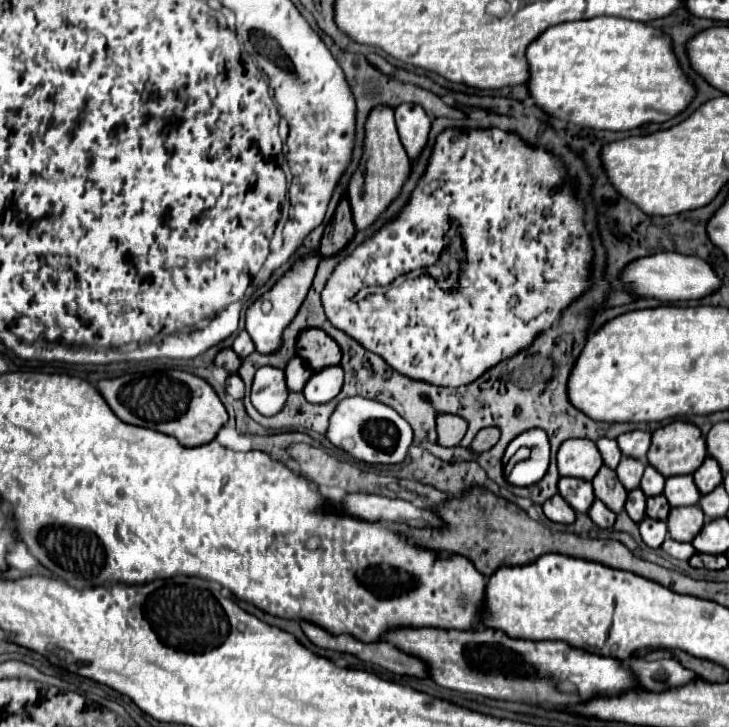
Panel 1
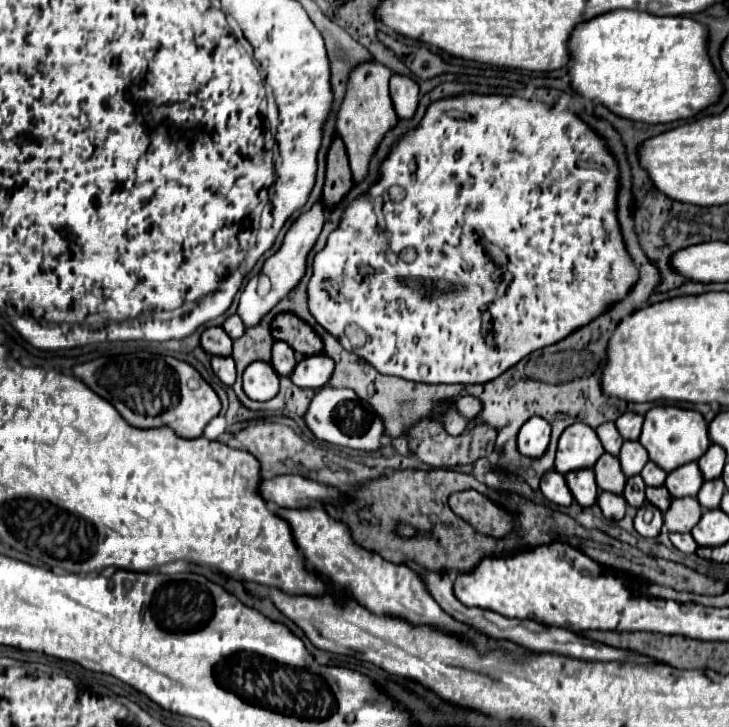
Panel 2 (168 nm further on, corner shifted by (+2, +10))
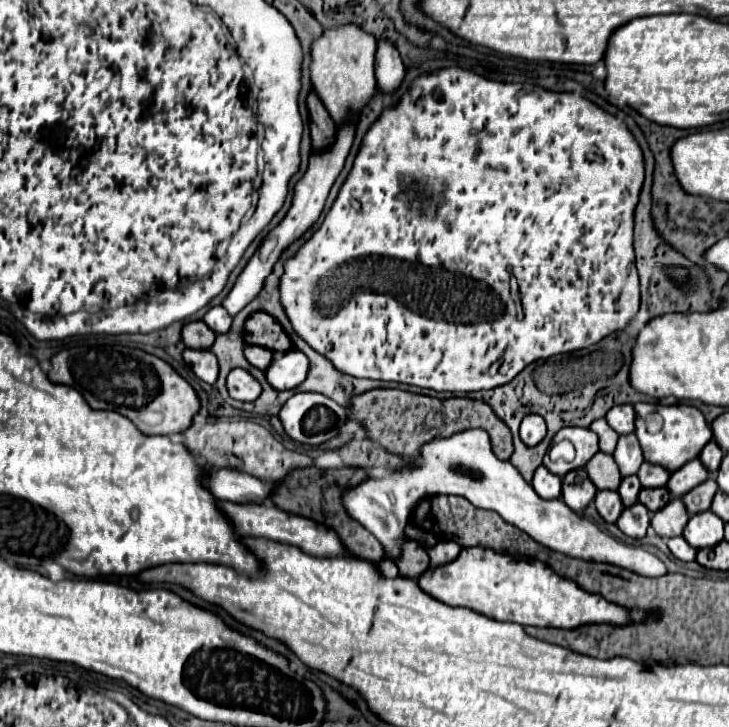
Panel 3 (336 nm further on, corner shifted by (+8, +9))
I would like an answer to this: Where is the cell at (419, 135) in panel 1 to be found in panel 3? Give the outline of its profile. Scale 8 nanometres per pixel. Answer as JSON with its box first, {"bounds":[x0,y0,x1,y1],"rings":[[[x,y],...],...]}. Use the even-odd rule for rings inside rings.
{"bounds":[376,41,406,93],"rings":[[[380,41],[376,51],[376,81],[382,93],[394,93],[406,77],[406,67],[390,41]]]}

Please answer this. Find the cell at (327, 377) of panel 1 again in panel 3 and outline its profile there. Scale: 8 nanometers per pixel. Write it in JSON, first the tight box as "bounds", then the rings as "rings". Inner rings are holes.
{"bounds":[266,349,310,391],"rings":[[[292,349],[282,357],[280,355],[274,357],[270,367],[266,369],[266,377],[274,389],[284,391],[298,387],[306,379],[308,371],[310,371],[310,359],[300,351]]]}

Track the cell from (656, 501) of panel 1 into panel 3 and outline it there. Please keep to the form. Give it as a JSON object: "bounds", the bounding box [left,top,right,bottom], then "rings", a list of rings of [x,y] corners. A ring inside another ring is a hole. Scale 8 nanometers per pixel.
{"bounds":[638,487,670,513],"rings":[[[656,487],[656,489],[642,489],[638,501],[652,513],[662,509],[670,501],[670,493],[666,487]]]}

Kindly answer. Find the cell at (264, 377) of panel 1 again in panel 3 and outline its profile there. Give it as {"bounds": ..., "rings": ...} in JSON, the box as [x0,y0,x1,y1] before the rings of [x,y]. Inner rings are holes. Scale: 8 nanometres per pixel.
{"bounds":[228,369,262,401],"rings":[[[232,369],[228,375],[228,393],[238,401],[256,401],[262,387],[246,369]]]}

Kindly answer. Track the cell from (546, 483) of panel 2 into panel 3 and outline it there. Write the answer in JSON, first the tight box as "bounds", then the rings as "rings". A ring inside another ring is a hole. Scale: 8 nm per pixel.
{"bounds":[532,465,562,499],"rings":[[[540,465],[536,469],[532,487],[542,499],[558,499],[562,495],[562,479],[558,475],[550,473],[544,465]]]}

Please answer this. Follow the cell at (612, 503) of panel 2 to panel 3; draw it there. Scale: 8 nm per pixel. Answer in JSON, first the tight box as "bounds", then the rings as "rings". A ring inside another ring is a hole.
{"bounds":[594,491,624,523],"rings":[[[598,491],[594,503],[596,503],[596,509],[598,509],[600,517],[608,523],[616,523],[622,509],[624,509],[618,491]]]}

